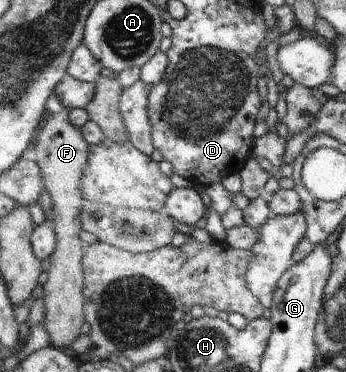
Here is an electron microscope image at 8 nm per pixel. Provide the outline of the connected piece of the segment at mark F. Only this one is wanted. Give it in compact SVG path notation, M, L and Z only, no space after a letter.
M68 109L49 114L32 150L32 157L42 169L46 190L51 196L52 207L56 210L56 220L52 225L58 236L58 244L56 252L50 257L52 268L45 274L42 283L43 298L46 302L46 320L43 325L50 334L53 346L62 349L62 352L65 349L72 350L70 343L82 335L80 328L86 322L83 265L85 244L80 240L80 232L84 228L80 212L85 208L87 200L82 196L80 180L88 164L88 150L91 146L86 142L80 128L76 128L68 116L70 116Z

